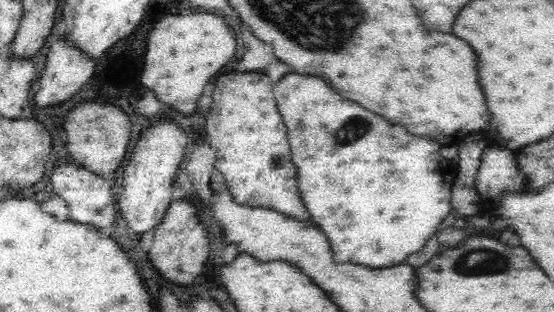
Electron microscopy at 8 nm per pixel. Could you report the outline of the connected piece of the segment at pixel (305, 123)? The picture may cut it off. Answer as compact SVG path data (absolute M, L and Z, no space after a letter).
M289 72L285 74L275 86L273 86L273 94L277 98L277 106L281 110L281 116L285 120L285 126L289 130L289 144L291 144L291 154L293 154L293 164L297 166L297 180L299 180L299 190L301 190L301 198L311 214L311 218L321 226L321 230L325 232L325 236L329 238L331 242L331 250L333 250L333 258L335 262L351 262L355 266L367 266L370 268L390 268L398 266L401 263L407 261L409 254L413 252L419 252L425 242L435 234L435 230L439 230L437 226L440 225L441 220L445 216L449 216L452 211L451 204L451 184L455 180L455 174L457 174L457 168L453 164L441 164L441 146L429 138L417 138L417 136L411 136L403 126L395 126L391 122L387 122L385 118L365 110L363 106L351 102L351 100L345 100L341 98L339 94L335 94L327 82L323 82L321 78L311 78L311 76L303 76L303 74L297 74Z

